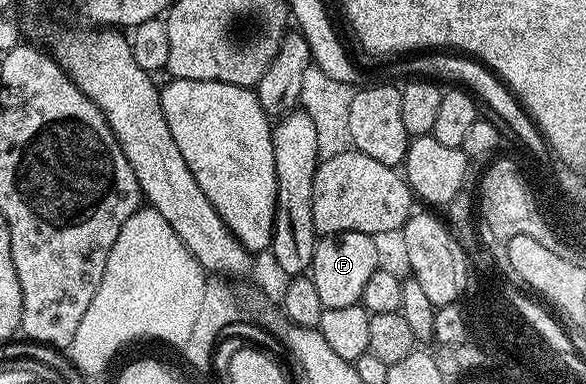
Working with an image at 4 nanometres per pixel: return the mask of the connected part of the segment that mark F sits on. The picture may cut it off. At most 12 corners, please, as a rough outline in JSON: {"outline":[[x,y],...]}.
{"outline":[[370,233],[323,235],[309,276],[324,309],[362,302],[380,268]]}

